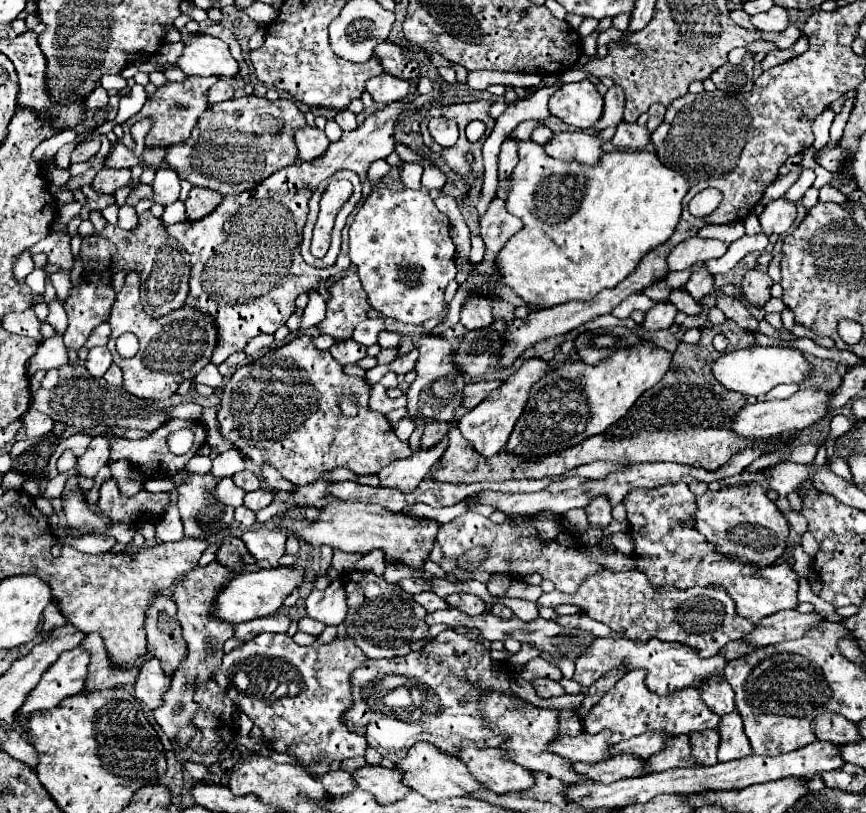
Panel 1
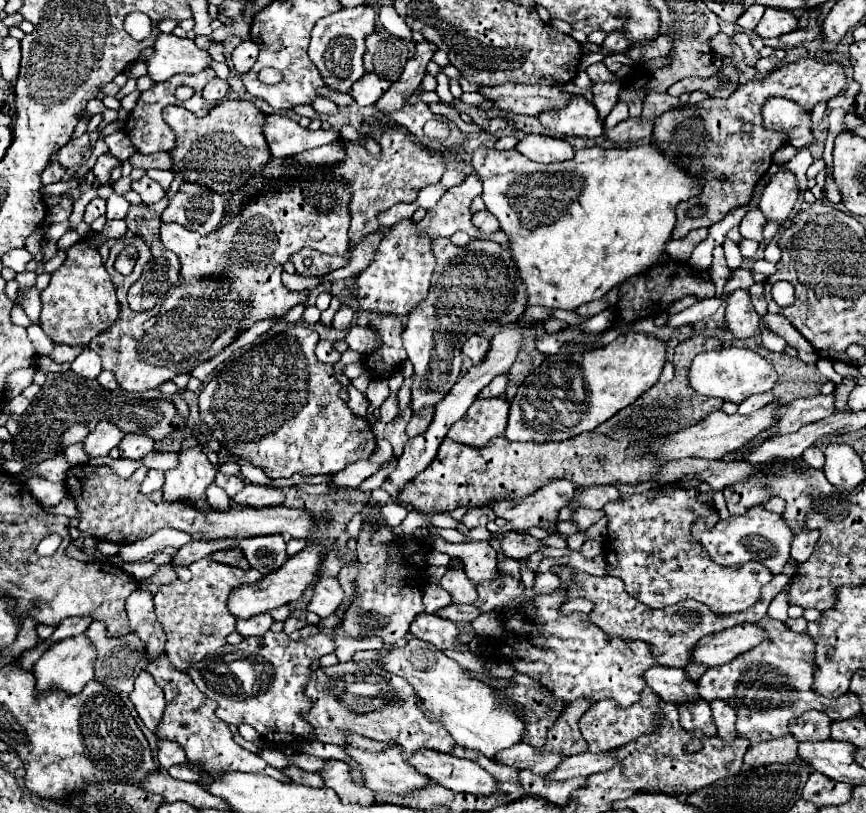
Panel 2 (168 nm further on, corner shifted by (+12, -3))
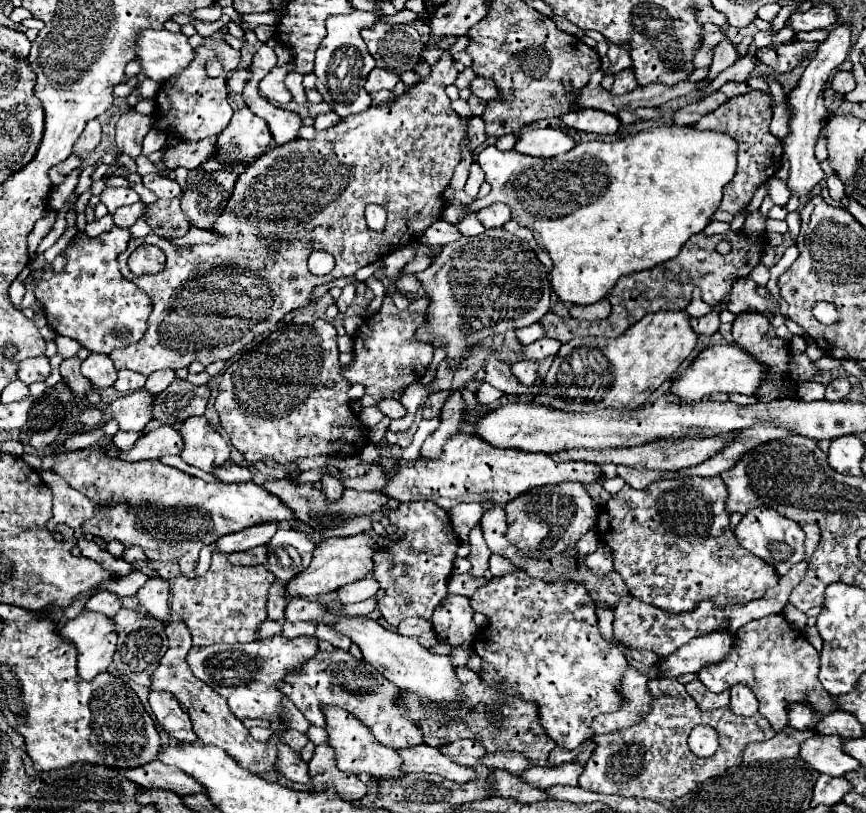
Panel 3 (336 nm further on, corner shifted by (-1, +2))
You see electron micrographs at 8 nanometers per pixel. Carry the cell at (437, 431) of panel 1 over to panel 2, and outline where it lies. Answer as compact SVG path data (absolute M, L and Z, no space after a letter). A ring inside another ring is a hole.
M427 408L425 412L413 414L413 418L411 418L409 424L407 424L407 436L409 436L409 438L415 438L415 436L423 434L423 432L429 428L431 420L433 420L433 412L435 412L433 408Z

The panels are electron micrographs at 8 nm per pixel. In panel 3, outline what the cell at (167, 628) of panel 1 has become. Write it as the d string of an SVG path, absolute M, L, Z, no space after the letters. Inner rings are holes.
M152 577L138 589L140 605L146 609L146 613L154 615L158 621L166 621L170 617L168 595L170 595L170 583L162 577Z

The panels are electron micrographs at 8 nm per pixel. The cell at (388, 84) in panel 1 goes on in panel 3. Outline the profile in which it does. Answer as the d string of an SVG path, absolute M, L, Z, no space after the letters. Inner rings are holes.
M376 67L376 69L372 69L372 71L370 71L370 75L368 75L368 79L366 79L366 85L364 85L364 89L366 89L368 93L380 91L380 89L394 91L394 89L398 87L398 83L400 83L400 77L398 77L396 73Z

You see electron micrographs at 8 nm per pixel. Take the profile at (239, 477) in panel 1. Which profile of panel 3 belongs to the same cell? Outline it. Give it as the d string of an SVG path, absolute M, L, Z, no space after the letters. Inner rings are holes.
M228 459L226 463L222 463L220 467L216 467L216 469L212 471L212 475L214 475L216 479L220 479L222 483L242 483L242 481L252 481L250 469L244 467L244 465L238 465L238 463L230 461L230 459Z

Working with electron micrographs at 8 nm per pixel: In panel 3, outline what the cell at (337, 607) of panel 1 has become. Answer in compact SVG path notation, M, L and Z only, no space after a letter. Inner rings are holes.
M370 575L366 579L360 579L360 581L354 581L350 585L344 585L338 589L338 597L340 601L346 605L346 603L358 603L358 601L364 601L364 599L370 599L378 593L380 585L378 581Z

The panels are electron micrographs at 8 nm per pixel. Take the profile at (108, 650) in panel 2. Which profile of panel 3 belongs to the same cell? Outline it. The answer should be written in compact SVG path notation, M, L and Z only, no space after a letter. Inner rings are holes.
M120 609L118 615L114 617L114 621L116 621L116 631L118 631L118 647L114 653L116 671L120 673L122 679L150 687L152 673L156 671L156 667L168 647L168 639L164 633L166 625L162 621L146 615L144 611L134 611L134 609Z

